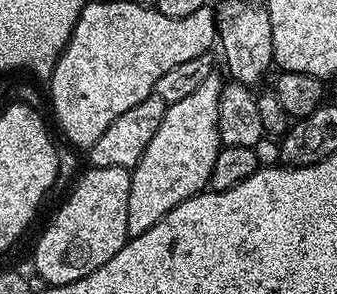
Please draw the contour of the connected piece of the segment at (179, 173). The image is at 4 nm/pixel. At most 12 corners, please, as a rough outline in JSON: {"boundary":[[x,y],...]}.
{"boundary":[[213,73],[168,104],[131,168],[129,236],[209,186]]}

